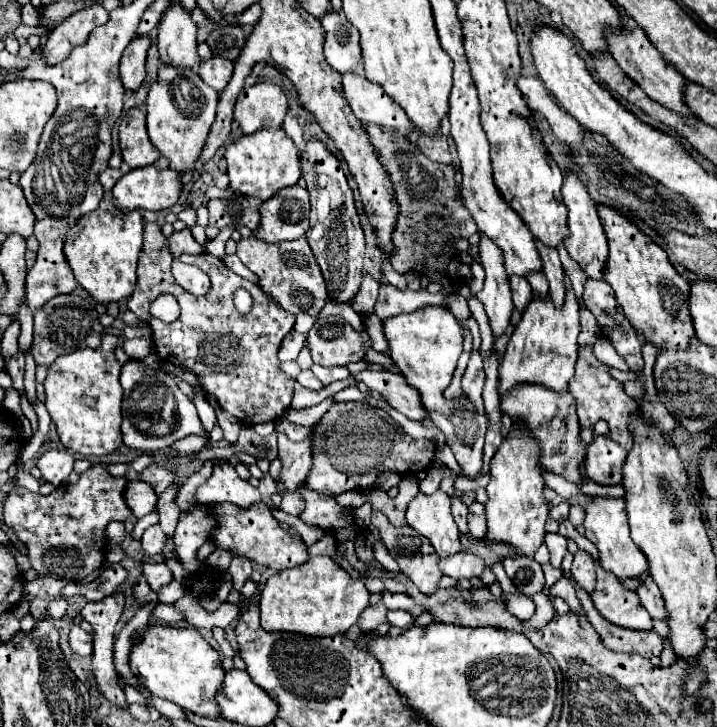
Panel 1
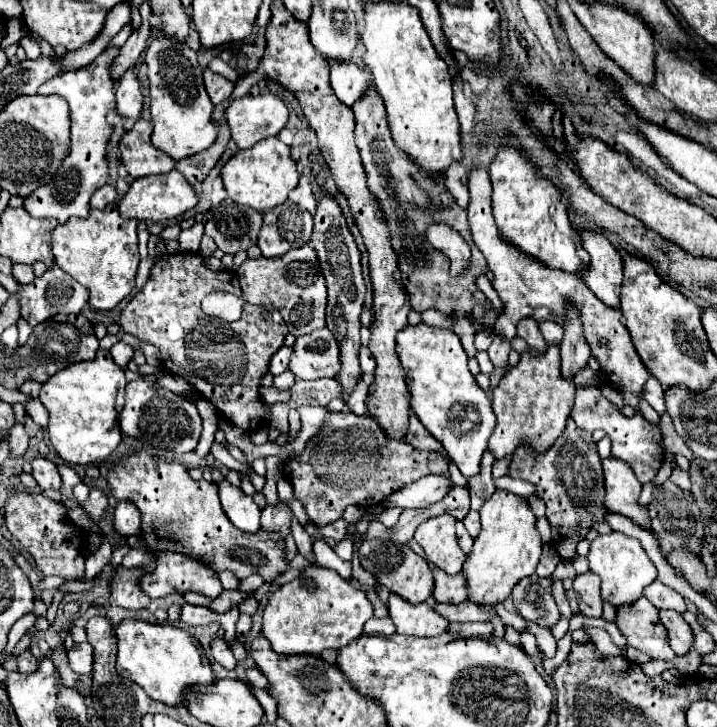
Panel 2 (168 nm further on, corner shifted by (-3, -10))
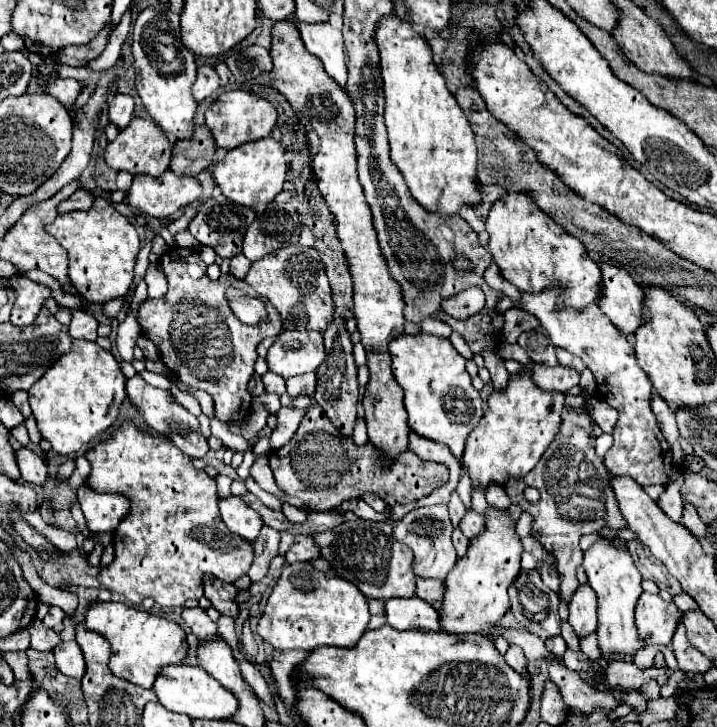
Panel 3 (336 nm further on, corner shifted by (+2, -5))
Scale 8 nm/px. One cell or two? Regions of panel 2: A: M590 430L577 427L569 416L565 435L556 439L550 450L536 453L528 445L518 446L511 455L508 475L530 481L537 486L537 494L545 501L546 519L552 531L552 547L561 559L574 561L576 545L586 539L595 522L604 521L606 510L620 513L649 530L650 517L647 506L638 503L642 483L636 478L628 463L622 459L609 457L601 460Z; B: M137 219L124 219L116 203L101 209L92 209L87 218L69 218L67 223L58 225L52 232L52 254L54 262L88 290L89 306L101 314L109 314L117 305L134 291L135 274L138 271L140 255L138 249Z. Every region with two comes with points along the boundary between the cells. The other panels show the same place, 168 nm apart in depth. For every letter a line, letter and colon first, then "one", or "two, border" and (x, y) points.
A: two, border (602, 460), (603, 503), (606, 509)
B: one

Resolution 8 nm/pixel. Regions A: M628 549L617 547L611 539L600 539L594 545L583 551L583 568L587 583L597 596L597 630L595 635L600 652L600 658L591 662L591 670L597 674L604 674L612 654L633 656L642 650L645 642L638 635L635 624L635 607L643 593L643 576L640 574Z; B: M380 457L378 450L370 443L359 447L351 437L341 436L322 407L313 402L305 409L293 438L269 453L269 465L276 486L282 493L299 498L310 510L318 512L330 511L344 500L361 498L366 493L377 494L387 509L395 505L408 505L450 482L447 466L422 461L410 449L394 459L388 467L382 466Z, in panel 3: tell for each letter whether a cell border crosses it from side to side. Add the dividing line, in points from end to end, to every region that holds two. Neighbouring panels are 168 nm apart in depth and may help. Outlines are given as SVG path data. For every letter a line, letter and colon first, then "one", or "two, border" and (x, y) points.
A: one
B: one

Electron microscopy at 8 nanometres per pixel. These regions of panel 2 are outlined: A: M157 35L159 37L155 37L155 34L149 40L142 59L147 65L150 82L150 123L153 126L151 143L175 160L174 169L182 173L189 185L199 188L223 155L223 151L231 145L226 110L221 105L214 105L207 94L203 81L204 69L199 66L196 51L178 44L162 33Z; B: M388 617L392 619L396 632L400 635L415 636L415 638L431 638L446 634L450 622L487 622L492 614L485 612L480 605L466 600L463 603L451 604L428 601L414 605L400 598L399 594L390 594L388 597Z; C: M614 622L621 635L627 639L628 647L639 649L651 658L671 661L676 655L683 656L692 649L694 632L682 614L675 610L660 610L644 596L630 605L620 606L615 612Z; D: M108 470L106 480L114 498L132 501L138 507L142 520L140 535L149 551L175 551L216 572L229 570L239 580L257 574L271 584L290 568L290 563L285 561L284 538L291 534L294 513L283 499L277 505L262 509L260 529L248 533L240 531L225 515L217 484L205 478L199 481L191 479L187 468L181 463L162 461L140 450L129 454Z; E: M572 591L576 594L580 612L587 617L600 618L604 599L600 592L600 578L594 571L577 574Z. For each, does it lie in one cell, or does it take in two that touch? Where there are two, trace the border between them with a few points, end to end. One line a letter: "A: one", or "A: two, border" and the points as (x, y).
A: two, border (214, 105), (211, 120), (217, 134), (212, 144), (197, 154), (176, 162)
B: two, border (431, 601), (432, 607), (450, 621)
C: two, border (660, 610), (658, 618), (666, 632), (669, 646), (676, 654)
D: two, border (260, 526), (269, 531), (274, 530), (283, 538)
E: one

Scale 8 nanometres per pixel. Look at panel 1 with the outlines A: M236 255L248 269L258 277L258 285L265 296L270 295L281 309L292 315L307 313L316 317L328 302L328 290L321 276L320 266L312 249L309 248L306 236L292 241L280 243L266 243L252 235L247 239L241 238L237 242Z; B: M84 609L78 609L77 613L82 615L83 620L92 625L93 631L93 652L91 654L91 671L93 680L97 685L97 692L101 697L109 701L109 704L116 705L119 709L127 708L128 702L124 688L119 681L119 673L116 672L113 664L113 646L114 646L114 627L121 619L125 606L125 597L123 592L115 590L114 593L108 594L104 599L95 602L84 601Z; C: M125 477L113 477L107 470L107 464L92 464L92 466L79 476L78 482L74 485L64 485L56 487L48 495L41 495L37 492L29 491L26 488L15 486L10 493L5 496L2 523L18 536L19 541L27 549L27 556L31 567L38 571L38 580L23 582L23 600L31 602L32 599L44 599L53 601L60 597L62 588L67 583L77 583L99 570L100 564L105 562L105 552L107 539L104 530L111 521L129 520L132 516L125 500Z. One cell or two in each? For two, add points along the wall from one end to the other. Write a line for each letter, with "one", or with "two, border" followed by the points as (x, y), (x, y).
A: one
B: one
C: one

